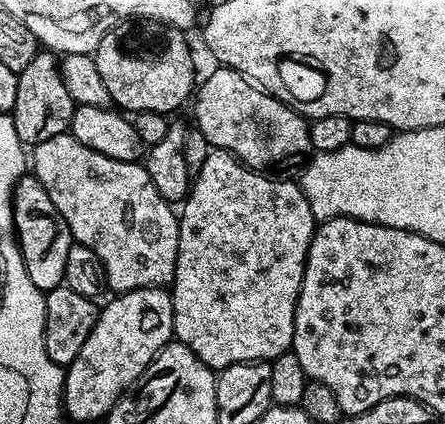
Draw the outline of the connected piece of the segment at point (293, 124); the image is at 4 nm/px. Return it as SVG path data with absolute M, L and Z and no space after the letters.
M214 67L206 77L206 82L199 84L194 101L193 124L208 139L214 149L224 149L237 157L243 165L249 165L255 171L270 171L273 165L290 165L293 161L305 162L311 156L310 127L307 118L298 114L297 108L285 105L273 93L258 88L252 81L247 81L236 71L225 67Z

